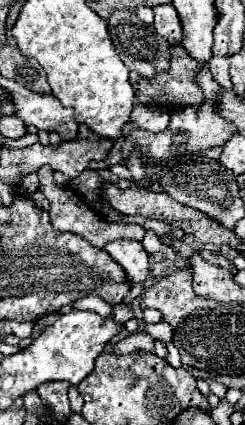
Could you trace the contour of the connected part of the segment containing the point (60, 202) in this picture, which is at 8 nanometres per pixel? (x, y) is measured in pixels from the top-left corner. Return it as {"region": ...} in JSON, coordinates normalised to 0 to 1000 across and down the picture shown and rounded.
{"region":[[[171,405],[155,409],[163,419],[163,452],[196,466],[204,475],[204,522],[229,541],[245,546],[294,546],[294,551],[327,551],[335,560],[351,560],[376,579],[392,584],[424,584],[441,569],[457,565],[490,565],[490,560],[522,560],[522,565],[563,565],[580,569],[588,560],[588,536],[555,532],[555,527],[482,527],[482,522],[441,522],[416,508],[400,508],[351,475],[335,475],[327,461],[310,461],[302,447],[269,442],[269,438],[237,438],[220,424],[220,405]]]}

